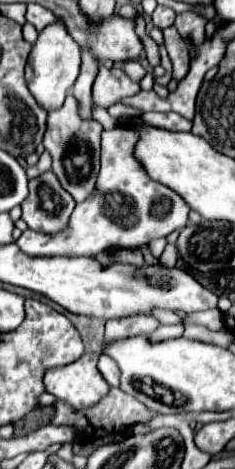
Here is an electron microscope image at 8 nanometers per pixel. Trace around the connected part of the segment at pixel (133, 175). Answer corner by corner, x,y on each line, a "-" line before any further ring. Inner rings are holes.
116,126
102,132
102,168
96,182
96,194
78,204
64,232
40,234
26,230
16,240
28,256
94,256
110,248
140,248
154,238
164,238
188,222
188,204
170,188
148,178
142,164
132,156
138,140
136,130

